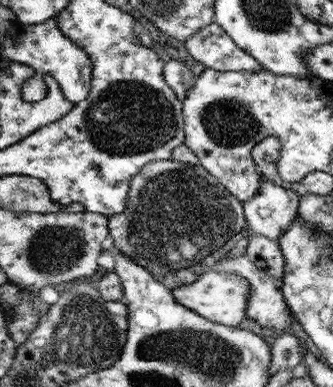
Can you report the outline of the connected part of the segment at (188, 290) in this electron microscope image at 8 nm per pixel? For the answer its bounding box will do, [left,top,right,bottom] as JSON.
[172,270,250,327]

